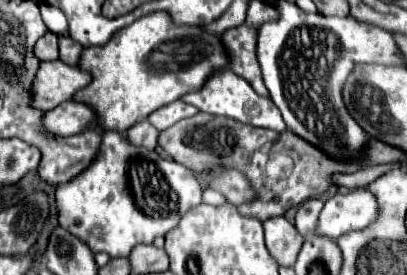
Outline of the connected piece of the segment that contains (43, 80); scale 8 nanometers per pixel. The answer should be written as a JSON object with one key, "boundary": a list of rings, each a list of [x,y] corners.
{"boundary":[[[62,60],[40,62],[30,88],[30,106],[38,110],[52,110],[54,106],[72,100],[72,94],[84,88],[92,76],[78,66],[66,66]]]}

